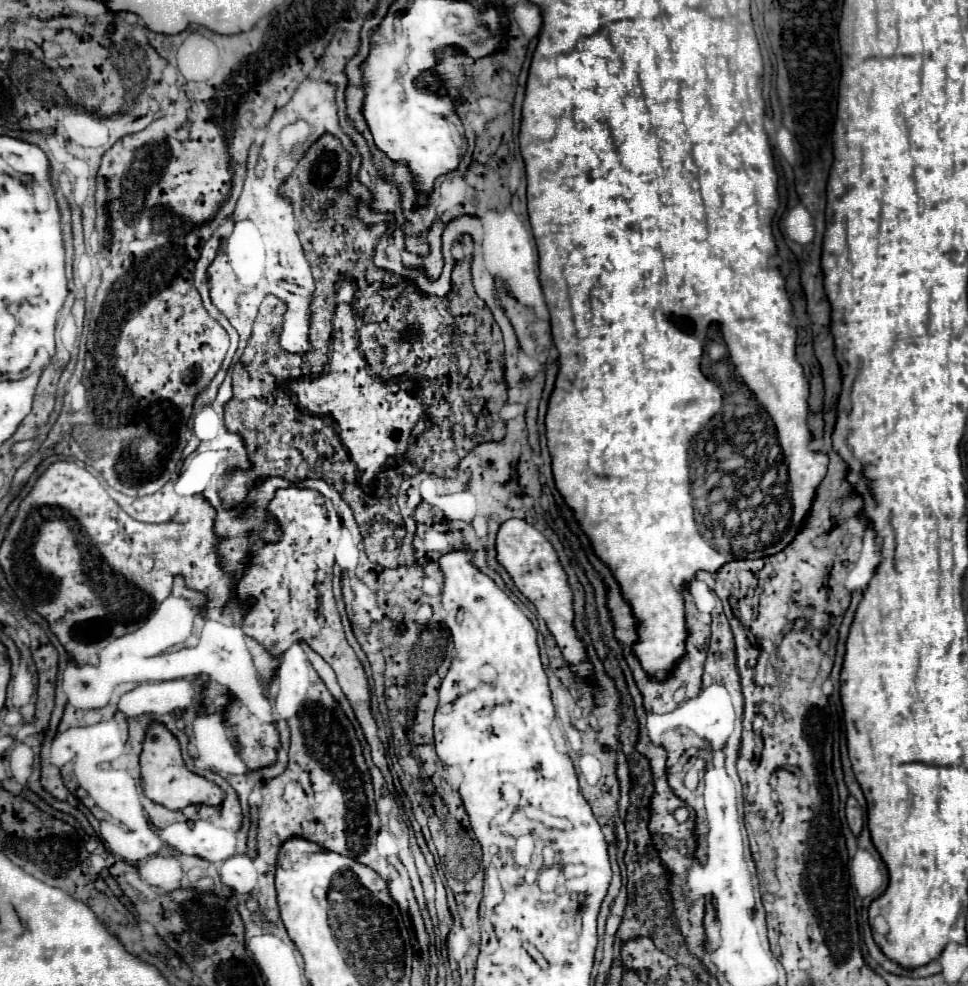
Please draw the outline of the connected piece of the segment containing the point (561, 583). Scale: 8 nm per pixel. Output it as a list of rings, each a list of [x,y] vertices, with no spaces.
[[[507,519],[505,523],[501,523],[497,531],[495,549],[497,549],[497,561],[511,575],[515,587],[535,605],[539,617],[547,623],[547,629],[553,633],[571,669],[579,677],[589,677],[593,673],[593,665],[589,663],[585,647],[577,637],[577,631],[573,629],[573,595],[553,545],[523,519]]]

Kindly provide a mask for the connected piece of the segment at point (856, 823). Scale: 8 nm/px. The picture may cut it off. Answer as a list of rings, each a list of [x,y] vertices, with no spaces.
[[[849,795],[847,803],[845,803],[845,815],[847,815],[847,823],[849,823],[849,829],[853,831],[853,835],[859,835],[861,825],[863,825],[863,813],[853,795]]]

